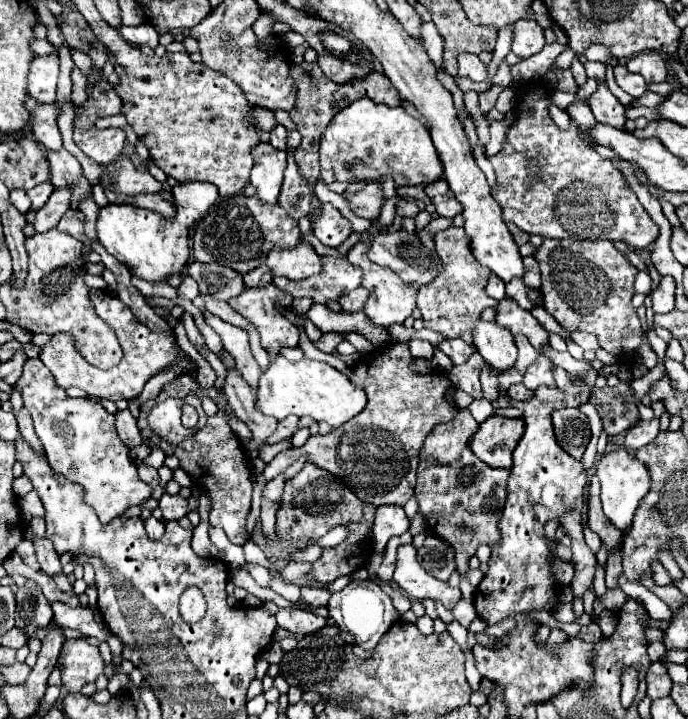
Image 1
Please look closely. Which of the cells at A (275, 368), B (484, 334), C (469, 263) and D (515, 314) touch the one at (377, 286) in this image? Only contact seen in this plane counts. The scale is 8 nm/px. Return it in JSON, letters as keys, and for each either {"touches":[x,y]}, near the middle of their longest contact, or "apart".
{"A":"apart","B":"apart","C":{"touches":[417,295]},"D":"apart"}

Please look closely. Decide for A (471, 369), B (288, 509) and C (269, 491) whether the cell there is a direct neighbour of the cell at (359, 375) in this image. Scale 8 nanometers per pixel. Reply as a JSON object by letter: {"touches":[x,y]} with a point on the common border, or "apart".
{"A":{"touches":[450,380]},"B":{"touches":[340,479]},"C":{"touches":[275,477]}}

